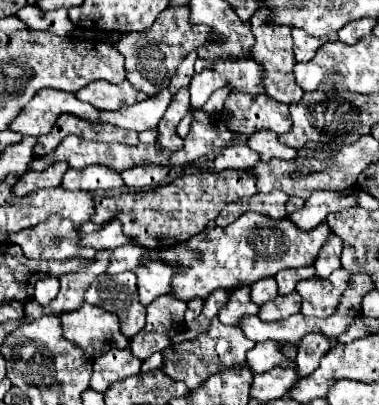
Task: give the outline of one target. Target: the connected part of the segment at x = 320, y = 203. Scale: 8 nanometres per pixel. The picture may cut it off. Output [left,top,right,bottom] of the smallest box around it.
[290,188,358,230]

